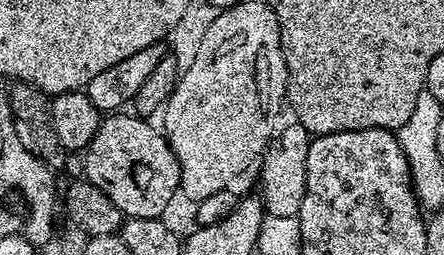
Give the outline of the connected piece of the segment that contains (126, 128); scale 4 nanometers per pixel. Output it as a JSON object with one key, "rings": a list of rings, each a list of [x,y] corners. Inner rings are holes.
{"rings":[[[108,114],[101,119],[98,134],[88,143],[82,153],[84,159],[83,179],[89,180],[118,210],[128,218],[150,218],[155,220],[163,217],[164,211],[172,204],[172,199],[180,192],[180,163],[174,154],[168,137],[159,127],[147,124],[147,119],[139,115],[124,116],[125,114]]]}

